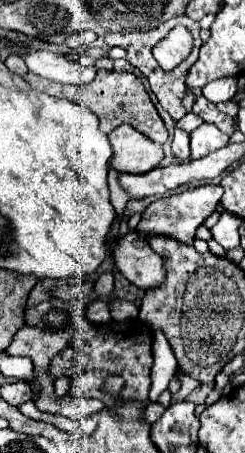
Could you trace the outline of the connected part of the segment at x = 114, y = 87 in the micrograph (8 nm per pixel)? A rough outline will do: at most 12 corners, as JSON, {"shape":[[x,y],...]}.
{"shape":[[100,69],[72,87],[30,75],[30,87],[92,109],[108,135],[122,123],[166,143],[142,81]]}

